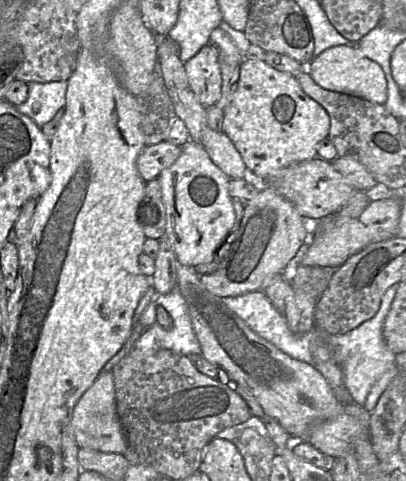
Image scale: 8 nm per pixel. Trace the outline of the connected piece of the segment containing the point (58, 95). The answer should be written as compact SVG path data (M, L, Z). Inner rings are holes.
M67 81L29 82L27 87L28 97L24 103L16 106L16 109L41 128L65 106Z

